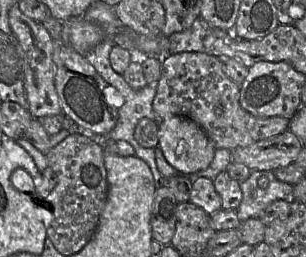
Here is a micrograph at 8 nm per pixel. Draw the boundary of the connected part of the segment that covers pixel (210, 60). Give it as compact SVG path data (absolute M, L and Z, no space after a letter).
M181 52L167 54L161 60L161 76L152 104L159 123L171 115L190 118L204 130L216 149L230 151L274 137L288 129L288 118L259 118L242 108L239 101L240 86L225 74L220 58L206 52Z

